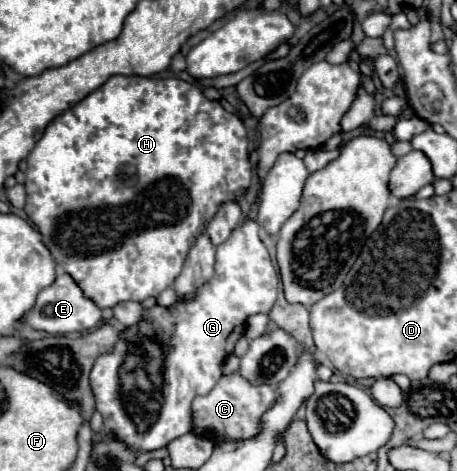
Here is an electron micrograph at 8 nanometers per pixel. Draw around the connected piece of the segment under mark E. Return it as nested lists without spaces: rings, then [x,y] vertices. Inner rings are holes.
[[[59,273],[57,281],[49,289],[43,289],[37,295],[33,313],[29,313],[29,317],[25,317],[25,323],[31,325],[33,329],[39,329],[39,331],[45,331],[51,335],[73,333],[73,331],[77,331],[77,333],[93,331],[101,323],[101,309],[97,307],[97,303],[93,299],[83,295],[79,285],[67,273]]]

